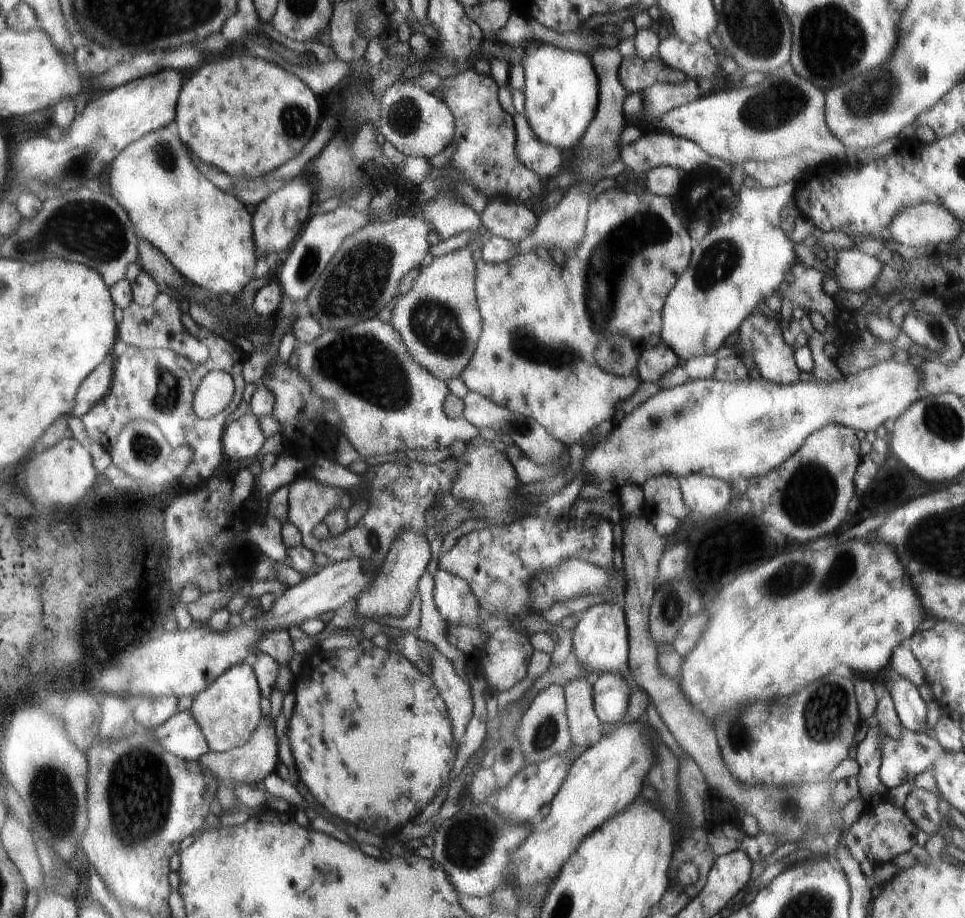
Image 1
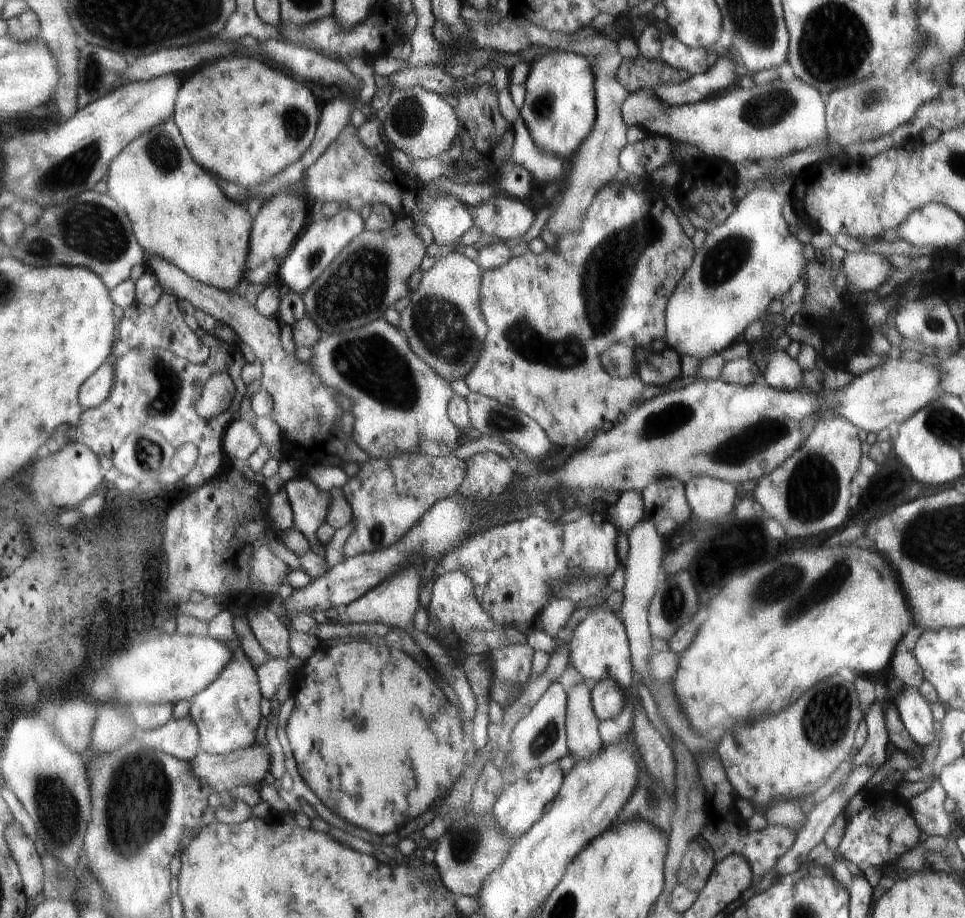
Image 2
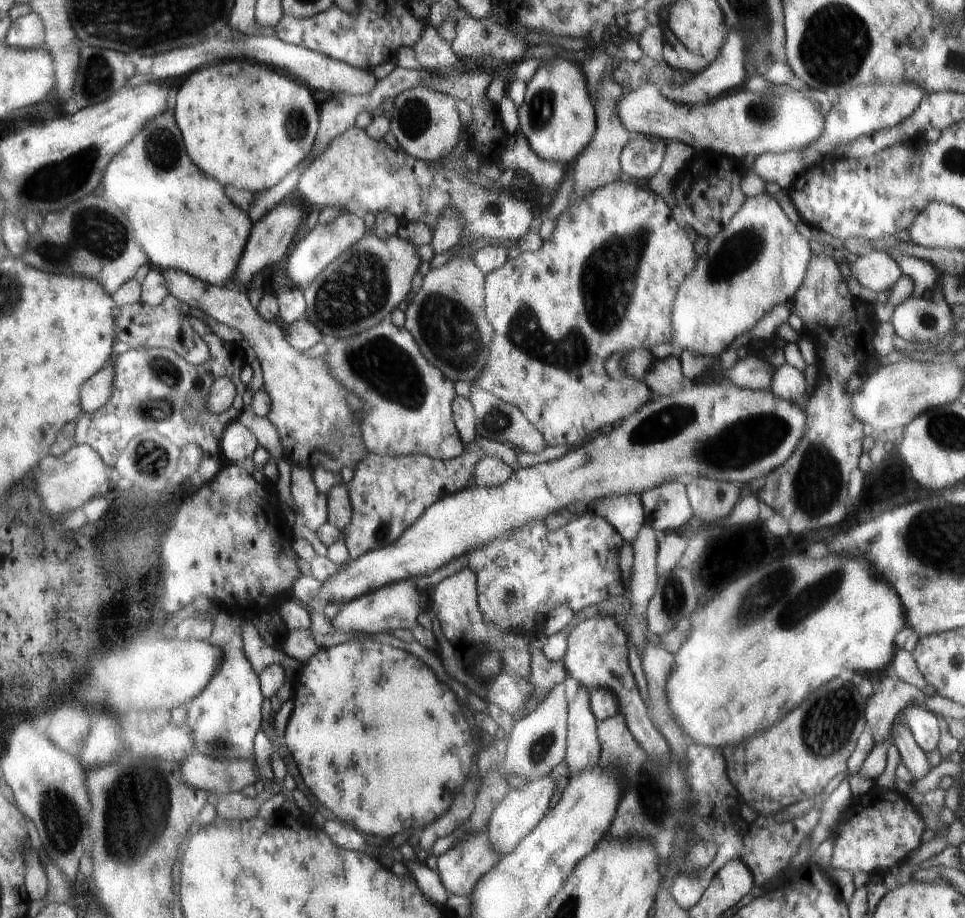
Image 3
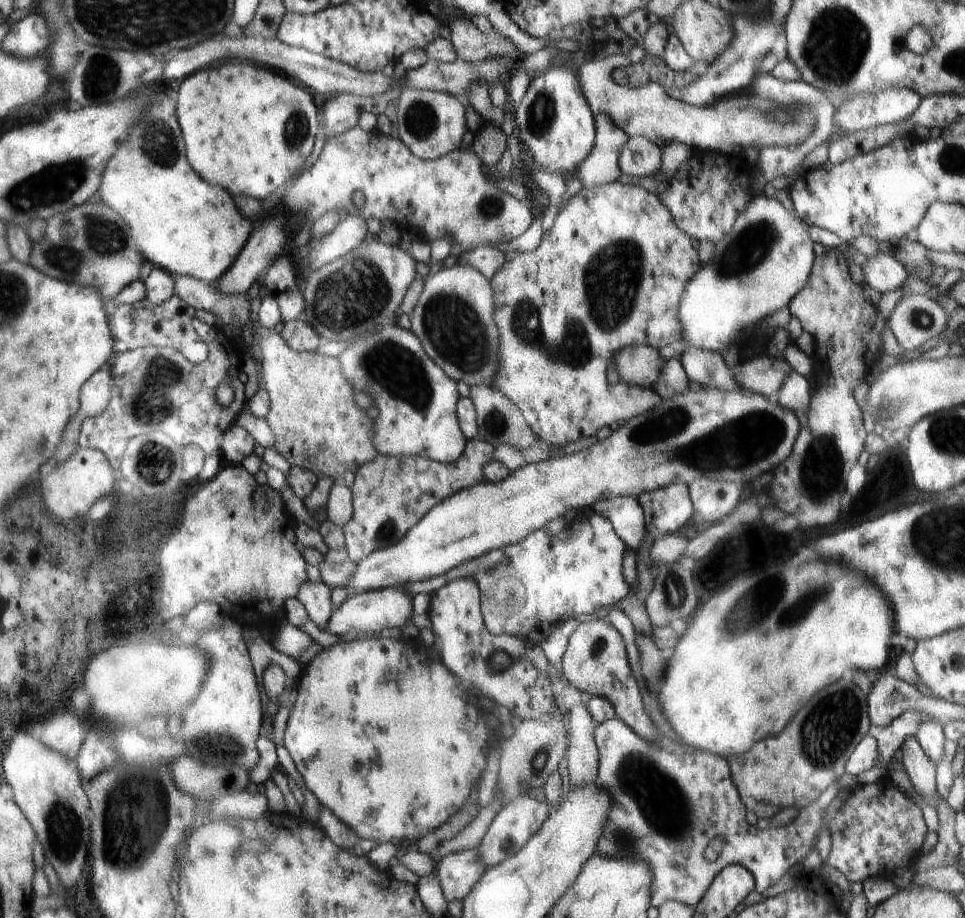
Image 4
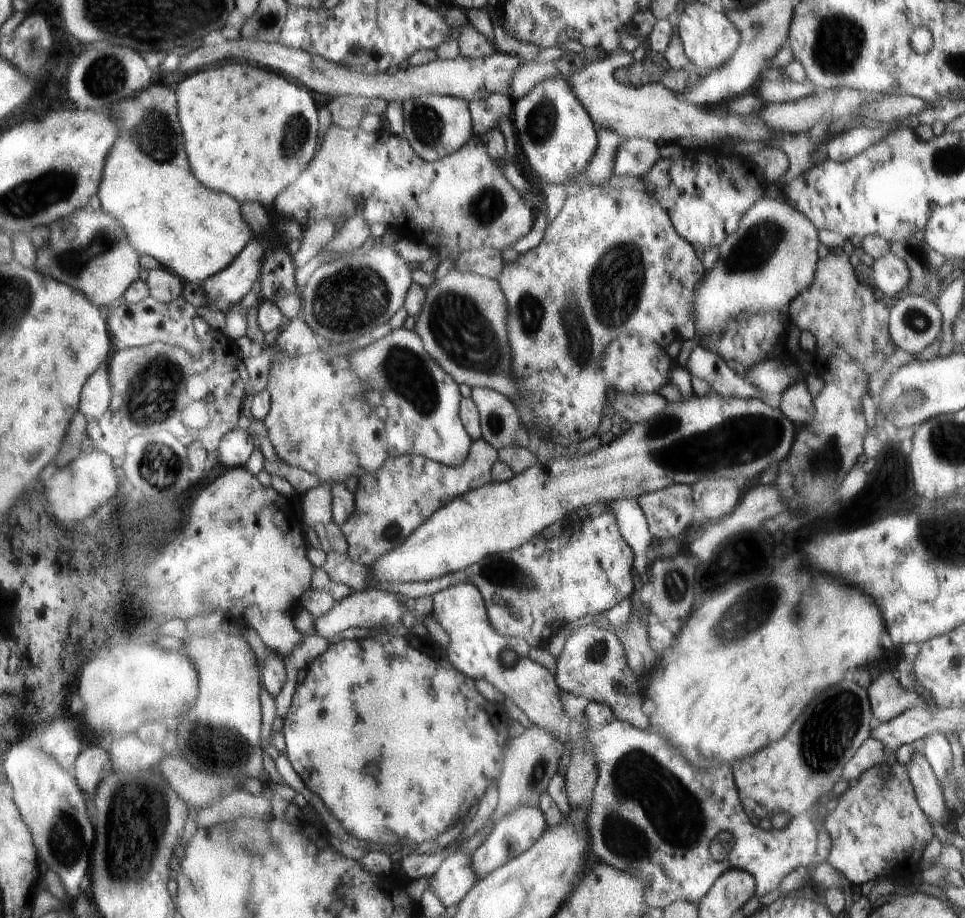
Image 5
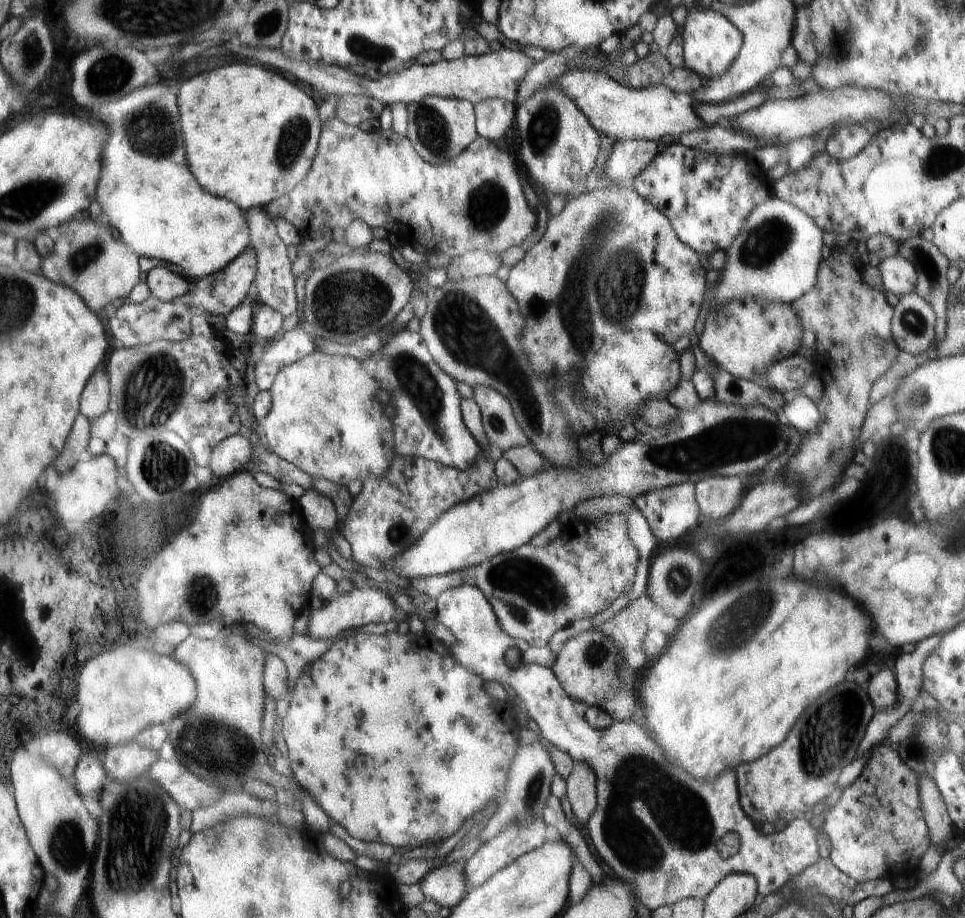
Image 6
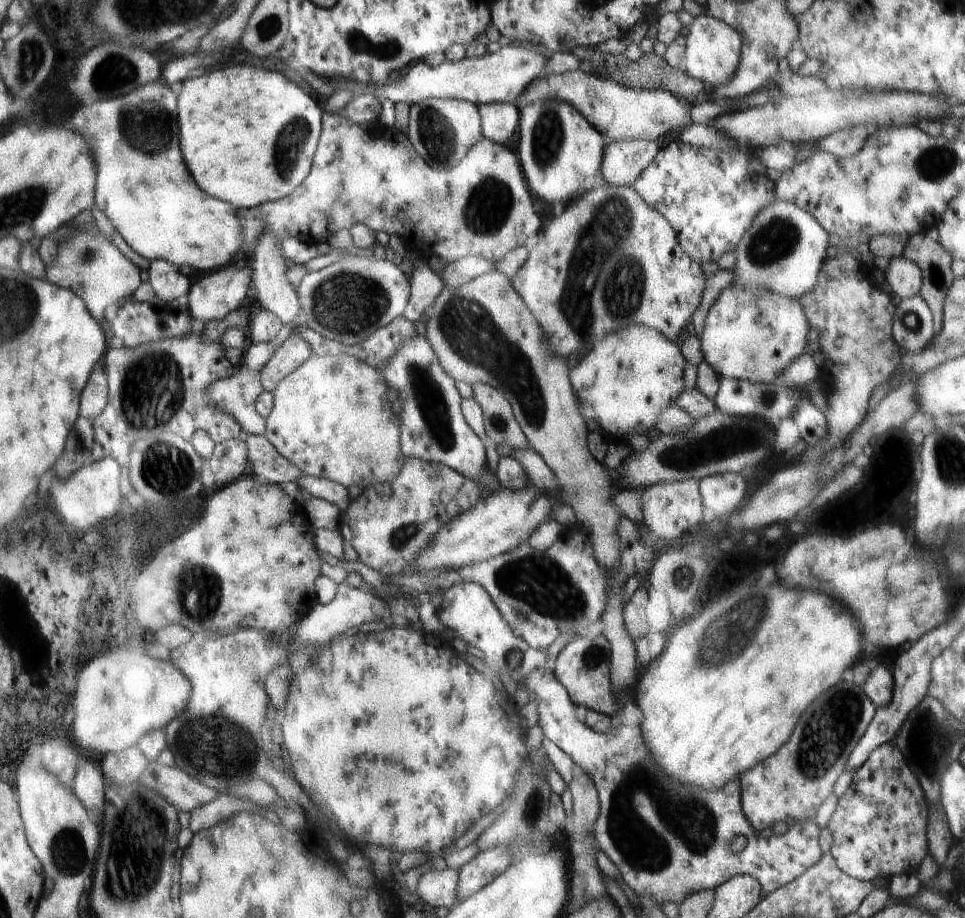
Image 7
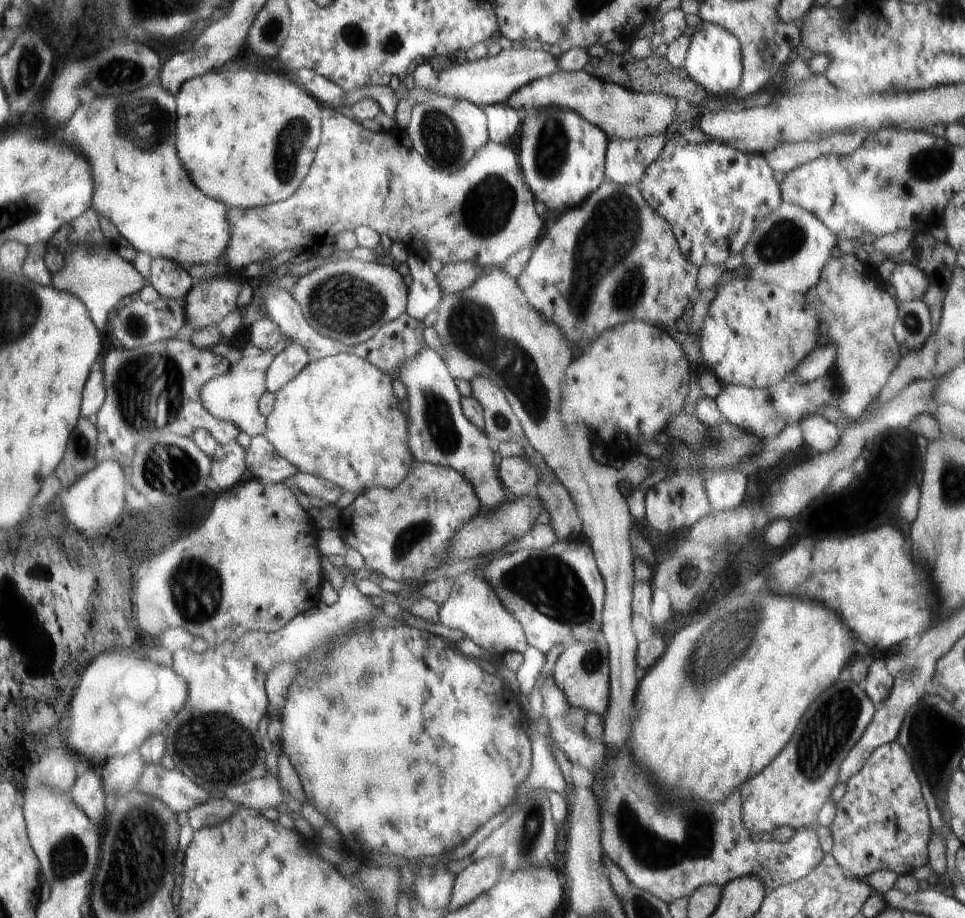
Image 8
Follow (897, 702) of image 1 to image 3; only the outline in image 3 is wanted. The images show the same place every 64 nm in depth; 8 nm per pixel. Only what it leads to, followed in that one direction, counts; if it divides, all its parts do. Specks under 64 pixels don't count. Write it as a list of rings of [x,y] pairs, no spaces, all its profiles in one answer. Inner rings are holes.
[[[910,705],[902,712],[912,737],[922,751],[938,749],[940,734],[942,733],[936,718],[930,710],[922,705]]]

